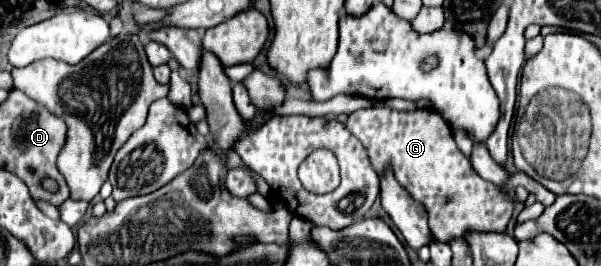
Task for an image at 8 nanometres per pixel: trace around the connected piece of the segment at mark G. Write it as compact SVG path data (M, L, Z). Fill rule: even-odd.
M374 105L368 109L354 111L346 127L360 139L366 147L372 165L380 173L386 165L392 165L394 173L398 175L398 183L428 211L428 225L432 237L442 243L450 243L450 239L464 239L466 233L504 233L508 221L512 217L512 201L508 195L494 183L484 181L470 165L468 157L456 147L452 127L438 115L434 109L412 109L412 111L398 111L386 105Z

